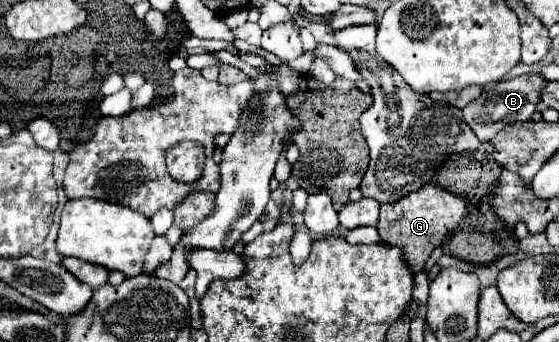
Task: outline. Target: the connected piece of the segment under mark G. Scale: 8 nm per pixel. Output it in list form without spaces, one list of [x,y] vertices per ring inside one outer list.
[[[427,184],[421,190],[407,194],[405,198],[393,204],[383,204],[377,230],[381,242],[399,244],[401,248],[407,248],[407,260],[411,260],[411,270],[417,274],[419,270],[423,270],[429,254],[437,246],[441,246],[445,236],[461,222],[463,214],[465,214],[465,202],[461,196],[455,196],[435,184]]]

